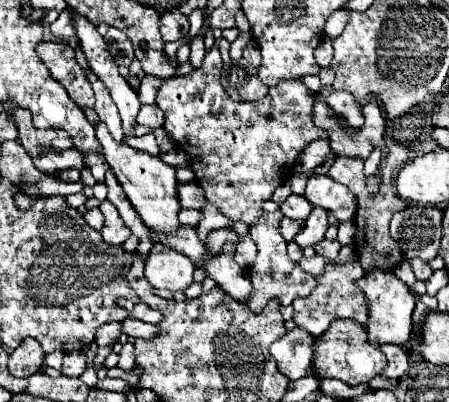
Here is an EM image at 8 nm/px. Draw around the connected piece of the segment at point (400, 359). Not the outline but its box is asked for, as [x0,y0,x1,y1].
[381,346,409,378]

